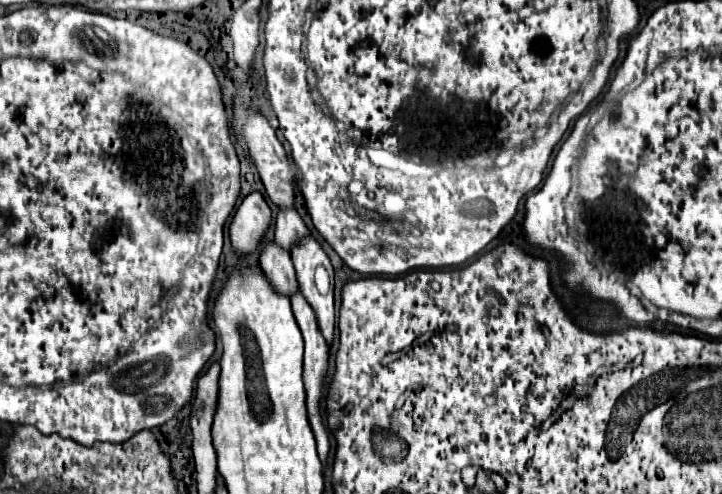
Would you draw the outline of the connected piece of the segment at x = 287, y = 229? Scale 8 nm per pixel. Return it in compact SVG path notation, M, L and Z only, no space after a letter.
M295 208L281 210L277 214L277 220L275 220L275 242L281 248L287 248L291 252L293 244L303 240L303 238L307 238L307 234L309 234L309 230L303 224L303 220L299 218Z

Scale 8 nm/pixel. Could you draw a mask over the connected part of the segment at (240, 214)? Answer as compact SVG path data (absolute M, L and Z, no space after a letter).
M251 192L237 208L229 224L229 240L239 256L249 256L257 250L271 224L271 208L259 192Z

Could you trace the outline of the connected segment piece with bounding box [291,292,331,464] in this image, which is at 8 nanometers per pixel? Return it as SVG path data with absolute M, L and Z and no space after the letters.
M297 292L293 298L291 298L291 308L293 308L293 316L301 328L301 334L303 334L303 340L305 340L305 366L303 366L303 380L305 380L305 390L307 390L307 410L309 410L309 422L311 422L311 428L313 428L313 434L315 434L315 440L317 440L317 450L319 450L319 458L323 464L327 464L327 456L329 456L329 450L331 450L331 440L329 440L329 430L323 422L323 416L321 416L321 396L323 396L323 384L325 384L325 378L327 378L327 370L329 370L329 348L319 332L319 326L317 326L317 320L315 320L315 314L311 310L311 306L307 304L307 300L303 298L301 292Z

